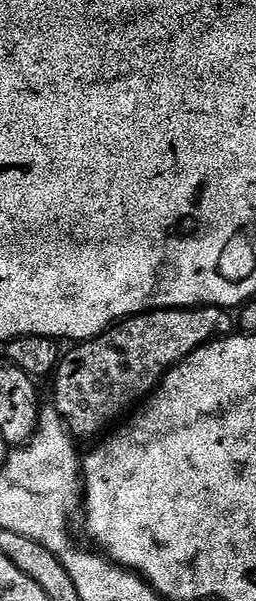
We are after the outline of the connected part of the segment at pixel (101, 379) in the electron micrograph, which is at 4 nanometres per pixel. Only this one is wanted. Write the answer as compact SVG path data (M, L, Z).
M158 308L130 316L95 339L70 347L51 377L52 403L65 427L78 441L100 437L128 404L144 401L168 369L210 340L234 335L235 320L229 316L223 308Z

